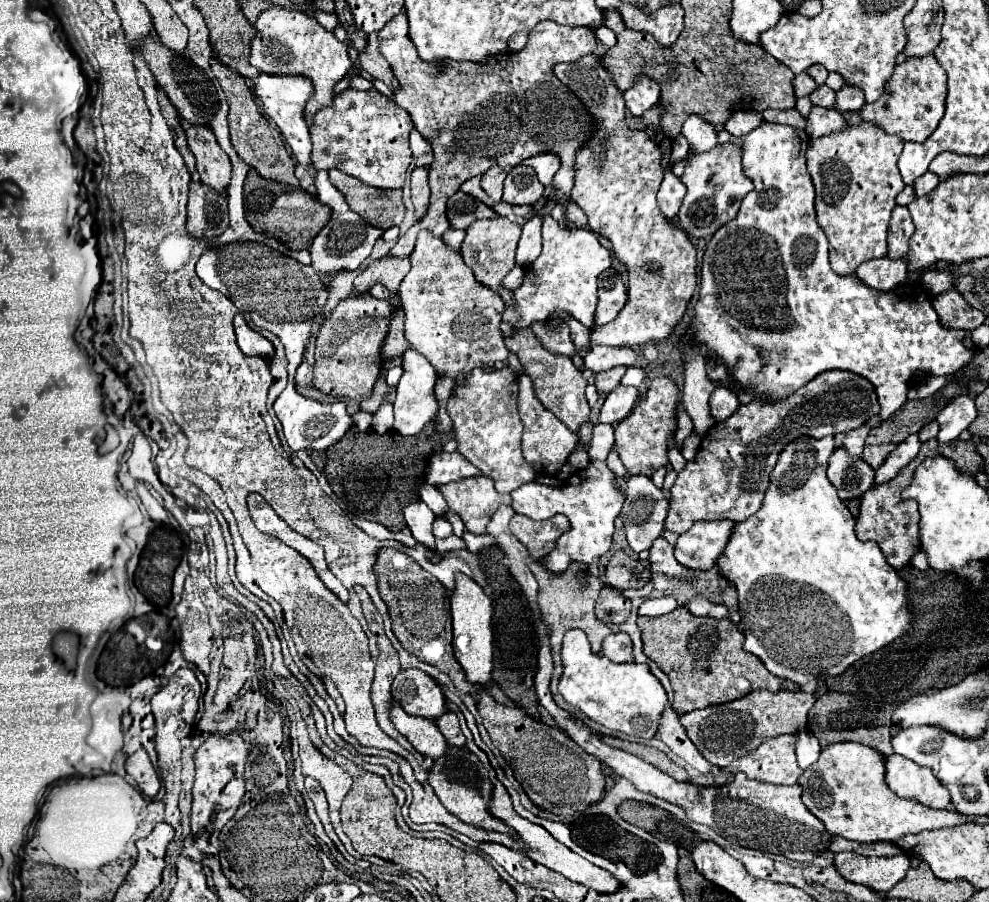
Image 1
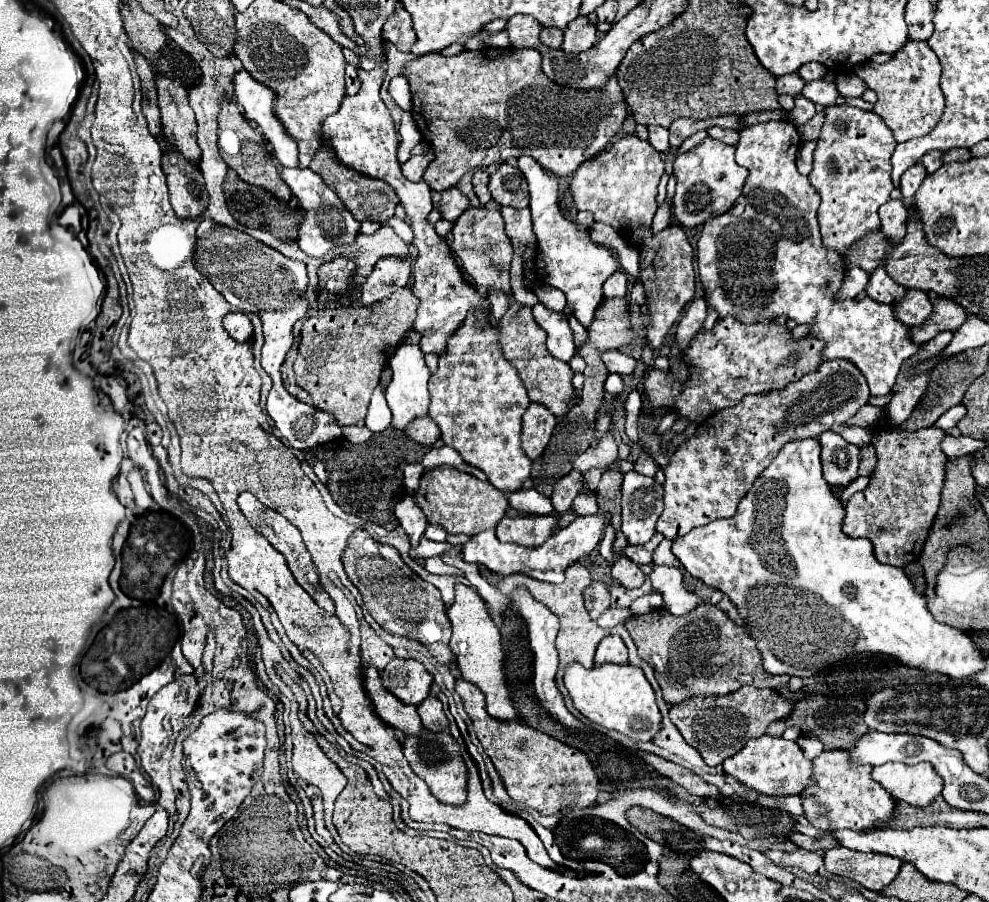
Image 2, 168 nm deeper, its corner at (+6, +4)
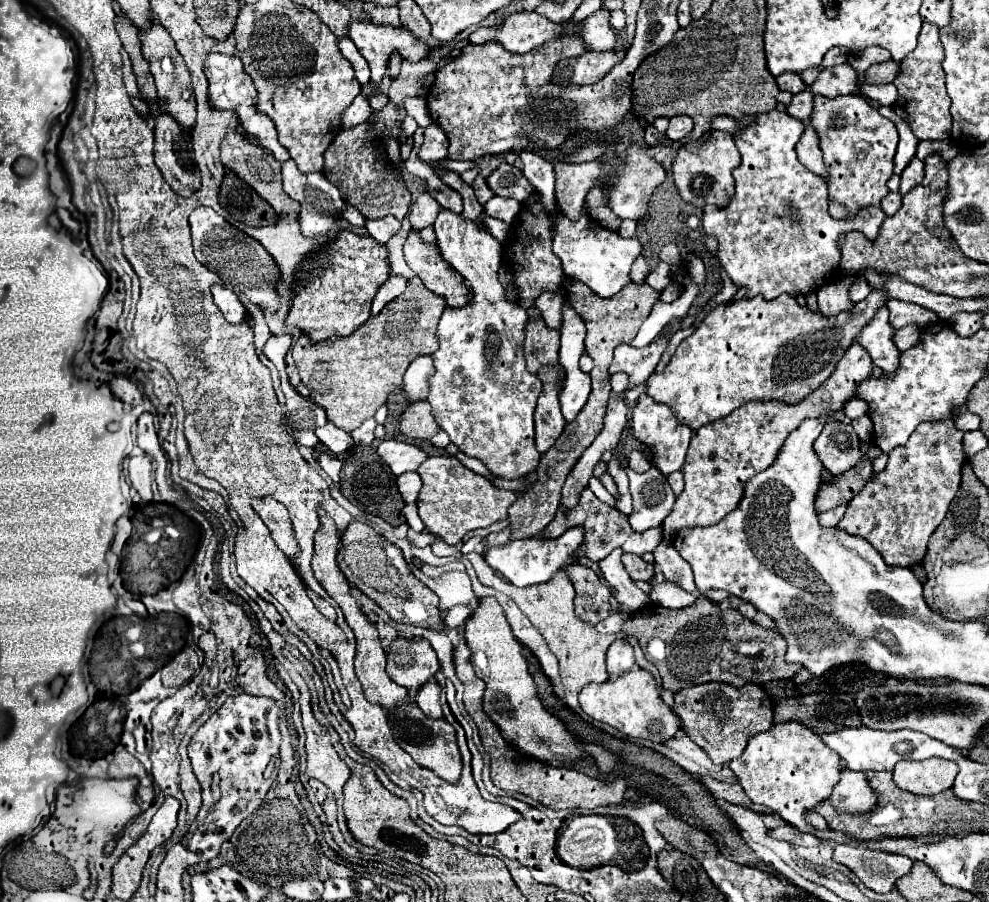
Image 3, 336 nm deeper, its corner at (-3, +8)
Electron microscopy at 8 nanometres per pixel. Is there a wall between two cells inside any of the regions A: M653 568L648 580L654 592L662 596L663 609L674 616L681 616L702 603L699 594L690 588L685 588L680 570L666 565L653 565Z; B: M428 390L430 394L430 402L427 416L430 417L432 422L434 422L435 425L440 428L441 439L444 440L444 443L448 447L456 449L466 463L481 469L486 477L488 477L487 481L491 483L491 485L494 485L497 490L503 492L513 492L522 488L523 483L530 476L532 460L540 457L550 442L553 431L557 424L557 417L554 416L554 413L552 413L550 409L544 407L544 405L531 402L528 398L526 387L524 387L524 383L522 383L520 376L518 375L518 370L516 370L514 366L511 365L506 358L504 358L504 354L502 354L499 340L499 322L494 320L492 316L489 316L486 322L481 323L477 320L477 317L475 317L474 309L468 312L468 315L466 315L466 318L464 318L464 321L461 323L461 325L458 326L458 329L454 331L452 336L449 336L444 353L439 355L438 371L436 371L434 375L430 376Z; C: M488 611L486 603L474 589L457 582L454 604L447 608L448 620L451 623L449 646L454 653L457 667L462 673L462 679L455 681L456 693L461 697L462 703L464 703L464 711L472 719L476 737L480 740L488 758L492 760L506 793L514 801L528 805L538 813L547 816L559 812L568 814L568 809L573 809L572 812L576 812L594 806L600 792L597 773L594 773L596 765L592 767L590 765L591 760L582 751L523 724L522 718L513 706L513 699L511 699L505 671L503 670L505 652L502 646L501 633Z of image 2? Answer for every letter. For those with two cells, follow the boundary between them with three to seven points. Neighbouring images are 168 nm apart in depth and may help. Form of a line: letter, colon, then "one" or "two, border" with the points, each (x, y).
A: one
B: two, border (530, 401), (521, 416), (520, 444), (523, 452), (531, 460)
C: two, border (462, 679), (471, 682), (483, 694), (485, 710), (491, 716), (502, 721), (522, 722)

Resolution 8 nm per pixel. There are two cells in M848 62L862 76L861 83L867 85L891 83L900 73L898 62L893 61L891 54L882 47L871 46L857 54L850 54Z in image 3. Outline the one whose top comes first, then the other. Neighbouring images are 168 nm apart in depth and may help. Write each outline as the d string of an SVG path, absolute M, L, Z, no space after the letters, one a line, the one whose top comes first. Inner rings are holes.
M871 46L871 48L867 48L857 54L850 54L848 58L849 64L851 64L861 76L864 75L865 70L869 69L871 65L887 61L892 61L891 54L888 53L887 49L882 49L882 47L877 46Z
M887 61L884 63L873 64L869 69L865 70L861 77L861 83L867 85L880 85L880 83L891 83L895 80L897 73L900 73L898 62Z

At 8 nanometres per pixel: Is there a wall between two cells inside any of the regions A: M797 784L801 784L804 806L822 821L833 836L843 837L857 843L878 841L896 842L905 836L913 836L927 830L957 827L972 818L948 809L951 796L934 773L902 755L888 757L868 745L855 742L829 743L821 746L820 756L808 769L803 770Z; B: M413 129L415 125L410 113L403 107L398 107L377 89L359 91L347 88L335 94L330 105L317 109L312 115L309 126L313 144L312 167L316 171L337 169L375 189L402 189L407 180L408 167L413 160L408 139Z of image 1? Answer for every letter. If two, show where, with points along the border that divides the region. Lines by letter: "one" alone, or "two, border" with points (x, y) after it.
A: two, border (885, 757), (885, 782), (893, 792), (911, 799), (920, 800), (934, 808), (947, 808)
B: one

